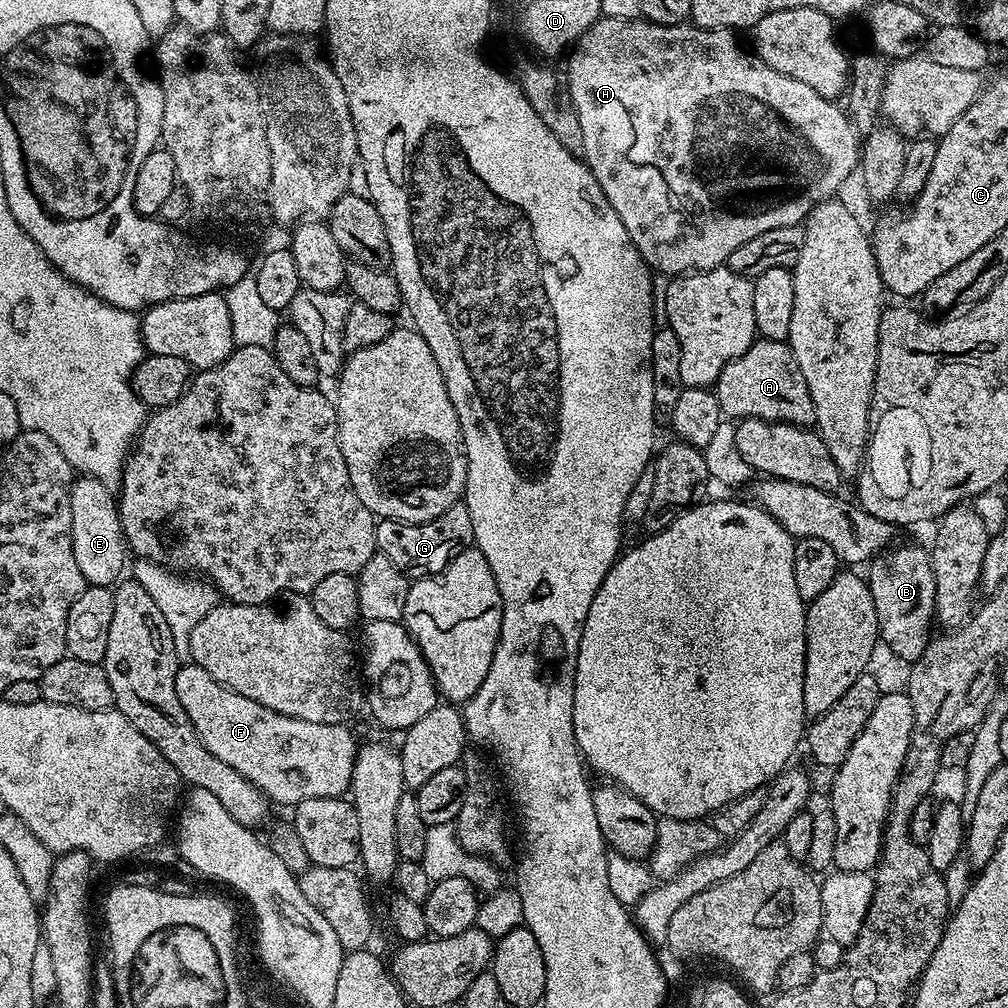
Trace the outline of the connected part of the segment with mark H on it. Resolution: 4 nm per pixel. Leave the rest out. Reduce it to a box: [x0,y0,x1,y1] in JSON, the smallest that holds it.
[566,16,862,274]

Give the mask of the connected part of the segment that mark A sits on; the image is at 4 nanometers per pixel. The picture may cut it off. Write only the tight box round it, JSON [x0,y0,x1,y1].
[714,340,816,426]

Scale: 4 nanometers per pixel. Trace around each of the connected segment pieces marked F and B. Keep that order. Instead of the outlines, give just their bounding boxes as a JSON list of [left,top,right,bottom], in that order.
[[176,662,358,806],[866,544,936,662]]

